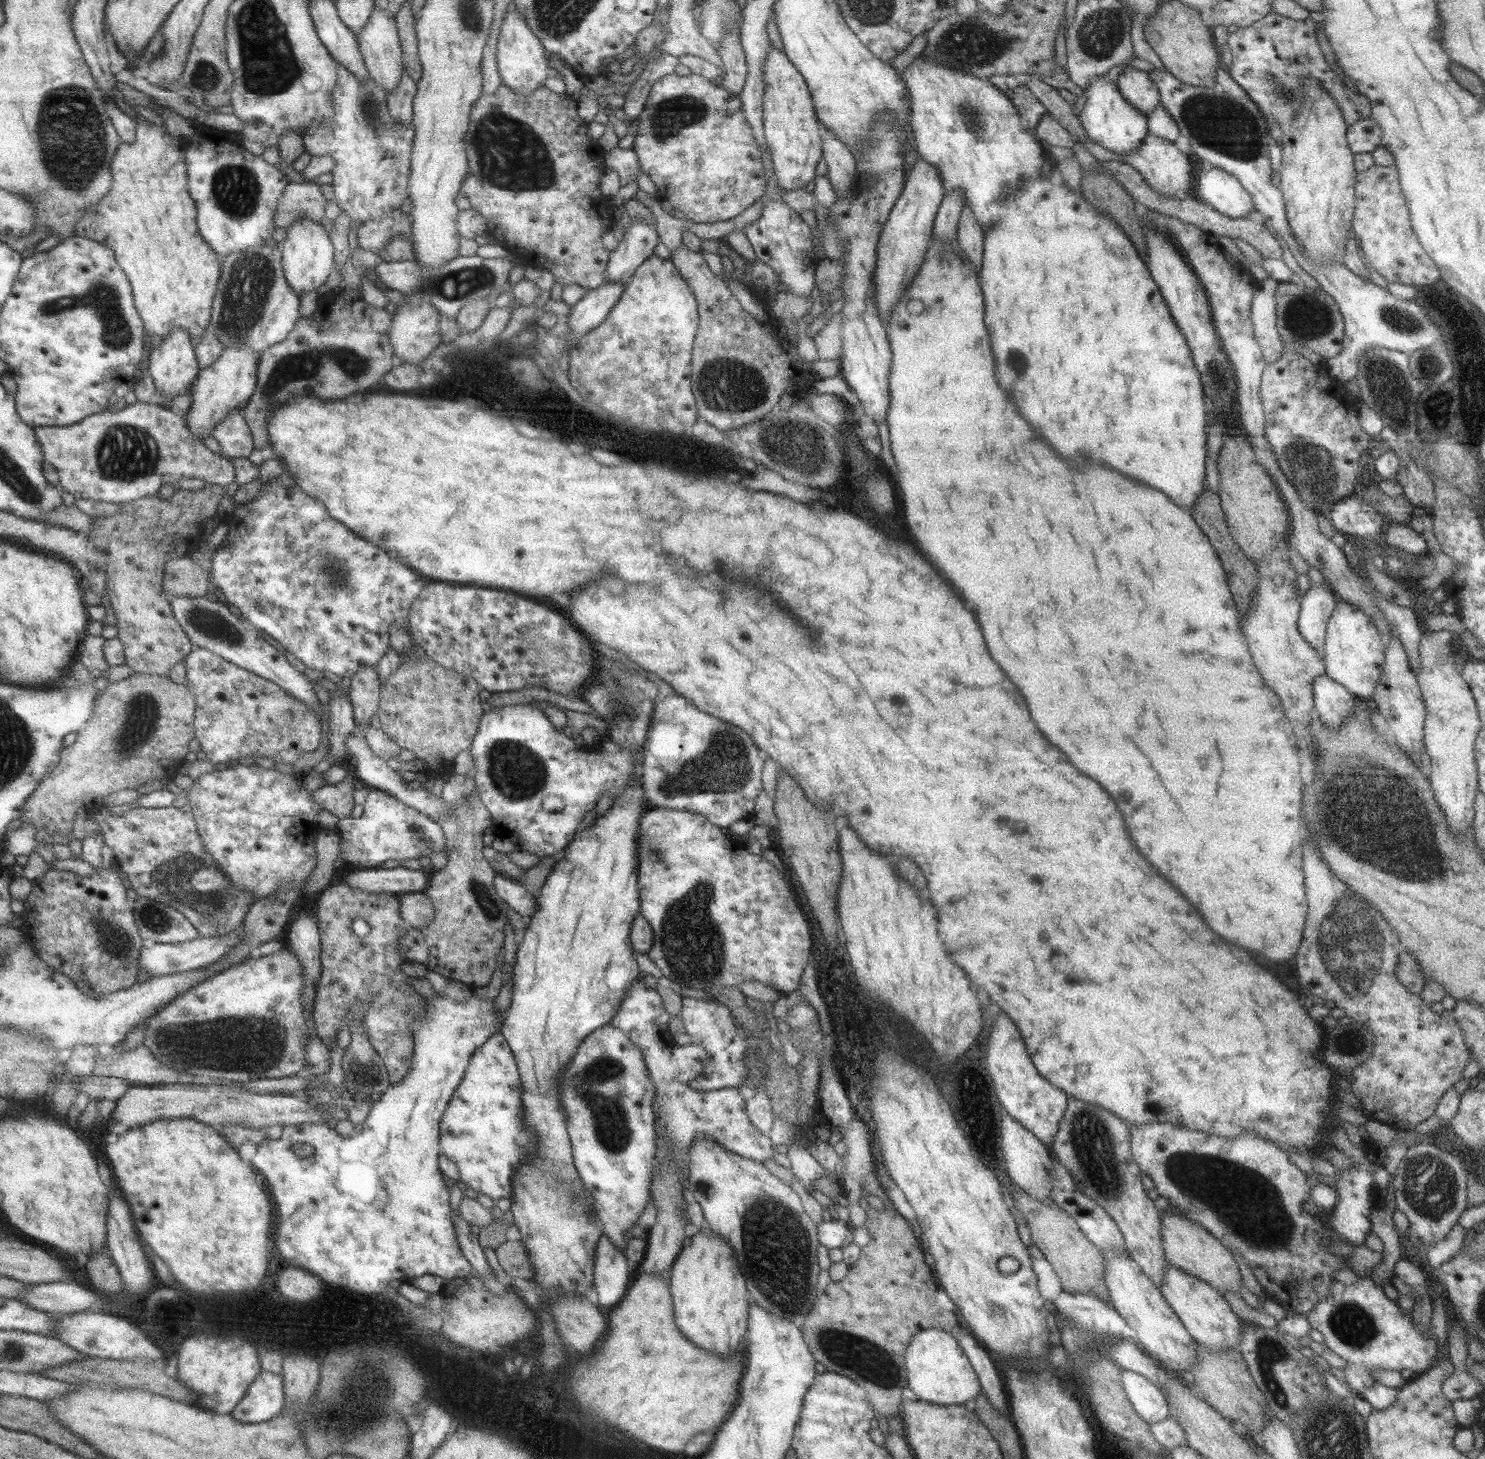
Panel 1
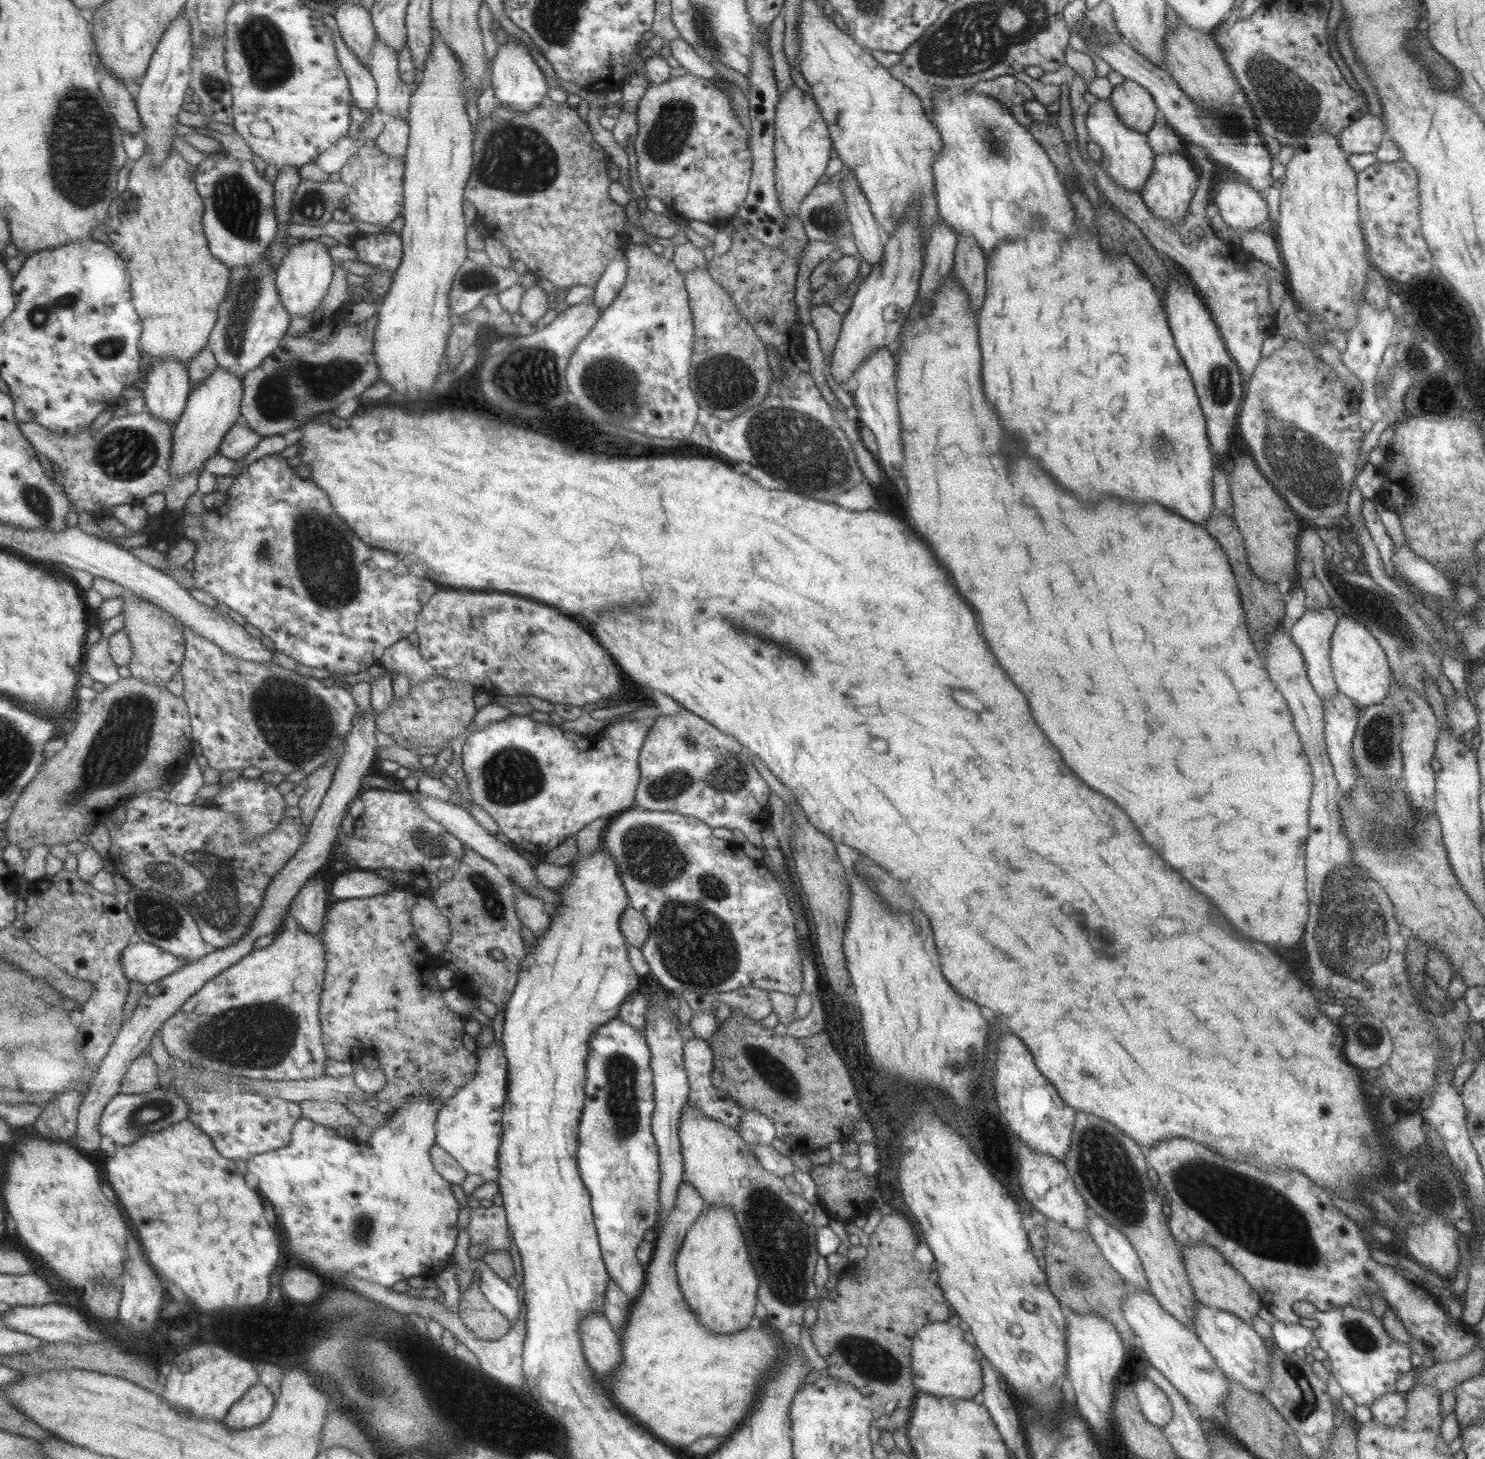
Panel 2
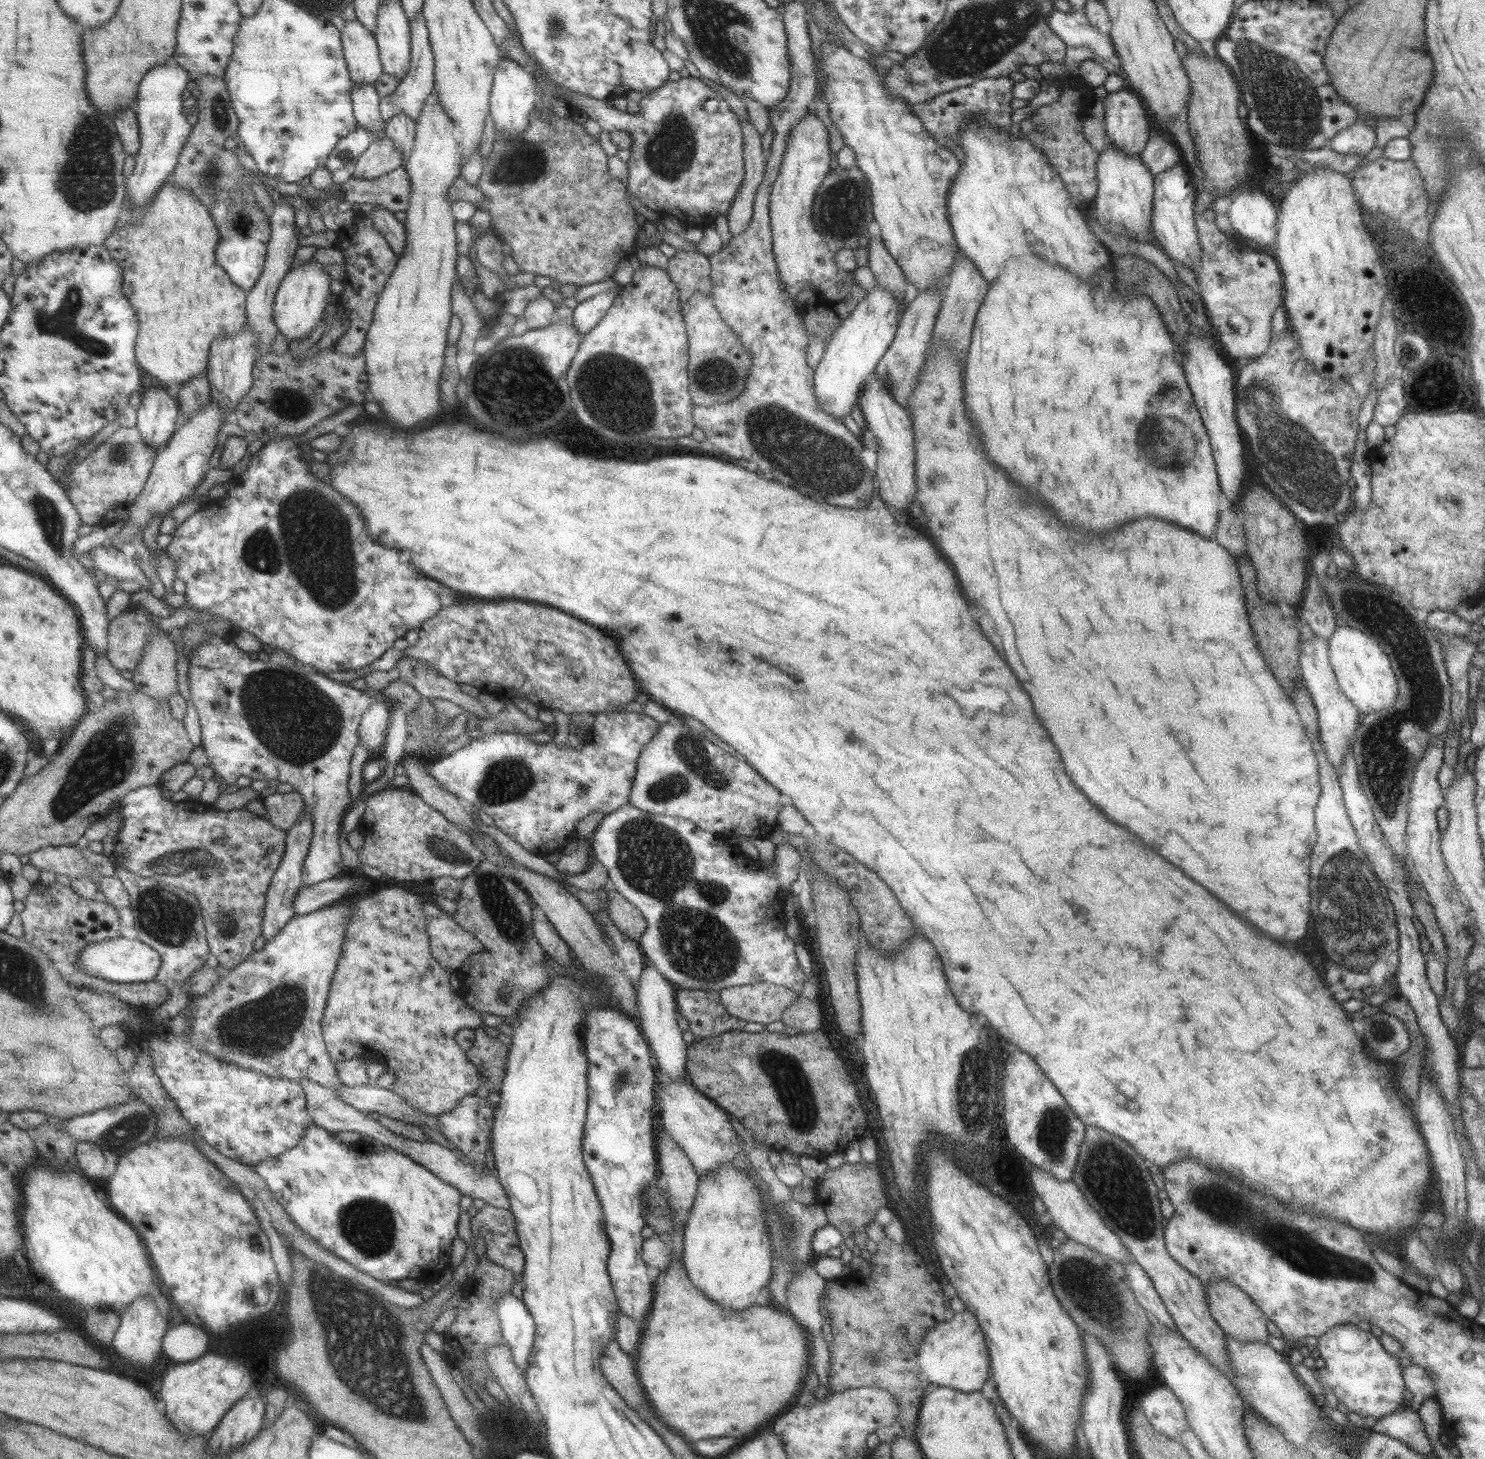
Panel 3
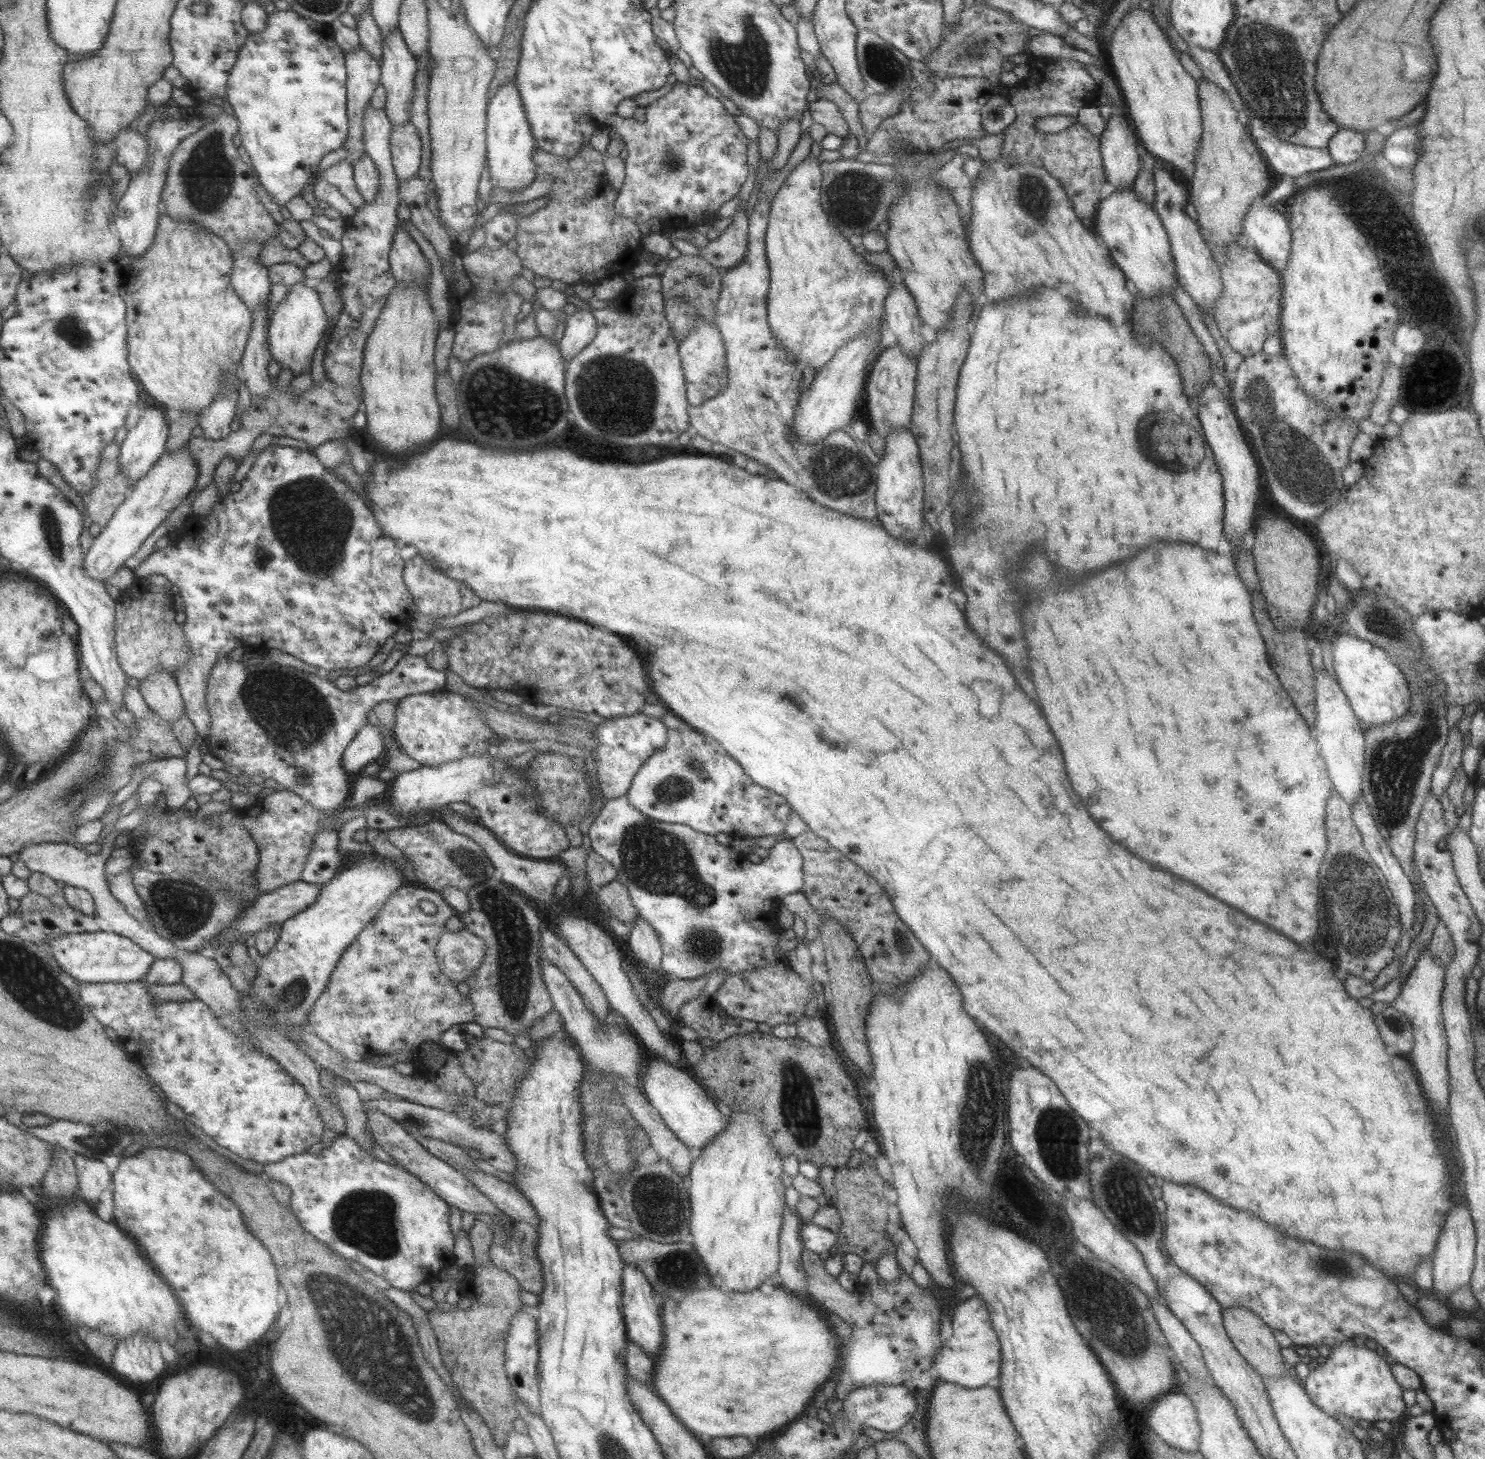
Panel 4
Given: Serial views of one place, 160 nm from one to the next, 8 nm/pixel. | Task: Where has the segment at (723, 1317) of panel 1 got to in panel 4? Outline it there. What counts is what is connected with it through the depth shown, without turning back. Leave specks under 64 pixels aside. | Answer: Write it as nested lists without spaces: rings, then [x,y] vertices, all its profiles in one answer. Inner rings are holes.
[[[731,1110],[726,1125],[714,1134],[691,1161],[687,1190],[691,1216],[689,1230],[692,1245],[711,1276],[713,1286],[723,1290],[747,1292],[757,1289],[765,1278],[778,1269],[778,1238],[784,1213],[784,1192],[781,1183],[781,1157],[758,1116]]]

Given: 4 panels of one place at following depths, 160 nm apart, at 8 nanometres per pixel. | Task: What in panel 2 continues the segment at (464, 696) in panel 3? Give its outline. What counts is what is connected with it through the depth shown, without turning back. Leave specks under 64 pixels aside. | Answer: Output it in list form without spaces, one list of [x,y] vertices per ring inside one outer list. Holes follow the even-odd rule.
[[[406,638],[386,648],[378,663],[393,675],[404,674],[410,684],[423,682],[437,675],[434,668],[419,654],[418,647],[411,645]]]

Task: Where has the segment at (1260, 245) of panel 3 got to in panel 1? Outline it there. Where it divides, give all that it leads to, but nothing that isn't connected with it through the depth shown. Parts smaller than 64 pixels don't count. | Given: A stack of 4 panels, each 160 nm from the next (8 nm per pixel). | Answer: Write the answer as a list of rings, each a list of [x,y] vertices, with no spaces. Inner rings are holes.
[[[1207,166],[1207,170],[1196,171],[1193,194],[1215,212],[1229,219],[1245,219],[1254,210],[1251,195],[1241,186],[1237,178],[1221,168]]]

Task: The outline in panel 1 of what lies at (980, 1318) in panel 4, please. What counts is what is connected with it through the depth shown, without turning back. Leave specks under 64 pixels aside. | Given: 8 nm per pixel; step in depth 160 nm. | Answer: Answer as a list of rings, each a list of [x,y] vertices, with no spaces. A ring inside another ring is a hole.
[[[936,1328],[917,1331],[904,1352],[904,1365],[906,1386],[917,1396],[916,1400],[939,1406],[963,1405],[967,1400],[975,1400],[981,1392],[976,1372],[953,1333]]]

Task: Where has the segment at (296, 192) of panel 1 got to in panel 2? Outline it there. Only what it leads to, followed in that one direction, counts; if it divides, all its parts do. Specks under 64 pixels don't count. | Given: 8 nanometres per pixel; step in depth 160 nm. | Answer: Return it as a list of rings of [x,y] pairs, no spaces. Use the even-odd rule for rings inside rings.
[[[299,181],[290,204],[291,223],[323,226],[332,220],[331,213],[347,197],[349,187],[343,181]]]

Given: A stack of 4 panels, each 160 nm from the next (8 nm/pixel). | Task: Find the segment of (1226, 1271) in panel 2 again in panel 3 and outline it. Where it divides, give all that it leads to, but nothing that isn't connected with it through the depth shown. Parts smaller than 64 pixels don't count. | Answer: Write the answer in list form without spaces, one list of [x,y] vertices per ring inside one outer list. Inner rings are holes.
[[[1210,1280],[1205,1285],[1209,1312],[1226,1336],[1237,1342],[1267,1342],[1269,1333],[1265,1327],[1265,1315],[1256,1304],[1236,1286],[1226,1280]]]

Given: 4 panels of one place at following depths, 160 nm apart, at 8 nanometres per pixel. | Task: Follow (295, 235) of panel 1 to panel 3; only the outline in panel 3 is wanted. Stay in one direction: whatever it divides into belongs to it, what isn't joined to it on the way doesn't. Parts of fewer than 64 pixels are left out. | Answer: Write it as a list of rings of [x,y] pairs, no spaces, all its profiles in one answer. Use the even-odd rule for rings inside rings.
[[[309,260],[287,271],[277,287],[272,306],[272,315],[278,332],[287,342],[303,340],[318,325],[327,306],[329,293],[329,275],[321,269],[321,264]]]

